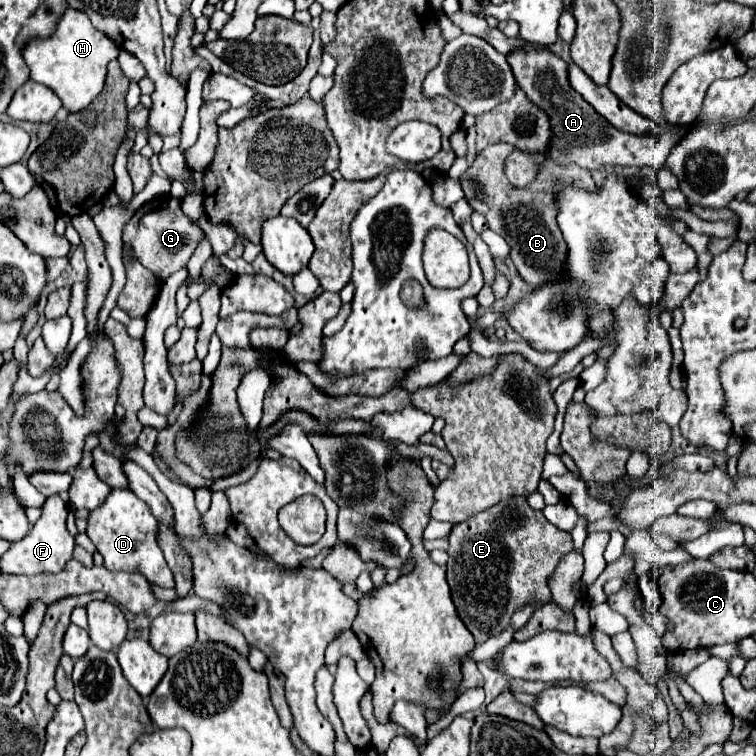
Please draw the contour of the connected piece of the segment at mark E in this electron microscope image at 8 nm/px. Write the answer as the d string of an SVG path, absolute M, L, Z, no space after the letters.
M510 497L492 505L490 509L472 515L470 519L456 523L450 533L450 549L448 549L448 571L446 579L452 591L454 605L458 609L460 619L464 621L466 629L474 635L476 645L484 643L488 637L494 637L502 629L508 627L512 613L524 605L524 601L550 601L550 589L546 585L548 575L554 571L558 559L572 551L572 537L566 531L556 529L550 521L546 521L542 511L528 507L526 497Z

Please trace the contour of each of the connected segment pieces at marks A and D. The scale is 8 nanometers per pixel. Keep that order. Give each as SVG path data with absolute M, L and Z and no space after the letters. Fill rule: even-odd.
M526 47L516 53L510 53L508 63L512 67L512 73L516 77L518 87L526 93L528 101L532 101L538 109L542 109L550 119L550 131L552 139L546 147L546 151L538 153L540 157L534 157L526 151L514 151L506 157L504 171L508 181L514 187L526 187L530 185L536 175L540 173L540 167L544 161L552 161L556 165L570 165L576 163L578 167L586 171L602 171L606 167L652 167L656 171L662 169L672 145L682 135L684 127L680 131L662 131L660 137L652 135L630 135L622 133L616 127L612 127L604 117L600 117L592 105L588 105L578 91L572 89L568 81L568 63L562 61L558 55L544 47Z
M112 489L108 501L100 509L94 509L88 515L86 535L96 545L98 553L104 557L104 567L108 570L140 573L158 587L164 589L174 587L172 571L166 565L162 547L156 537L158 535L156 519L152 519L148 505L144 505L132 491ZM144 569L152 569L152 571L144 571Z

